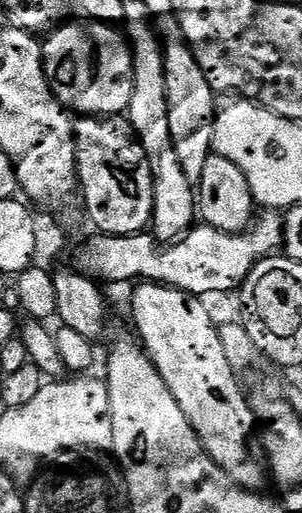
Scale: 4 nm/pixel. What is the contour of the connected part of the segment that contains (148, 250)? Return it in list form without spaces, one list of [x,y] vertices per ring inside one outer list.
[[[265,210],[256,217],[252,227],[244,232],[220,232],[214,228],[194,226],[182,239],[162,247],[165,248],[162,252],[157,252],[158,245],[149,234],[93,234],[78,252],[75,268],[77,272],[106,285],[125,284],[128,280],[138,279],[137,281],[152,282],[167,288],[178,288],[191,296],[209,298],[212,292],[240,289],[249,271],[260,260],[274,255],[284,243],[285,222],[282,213],[277,210]]]

